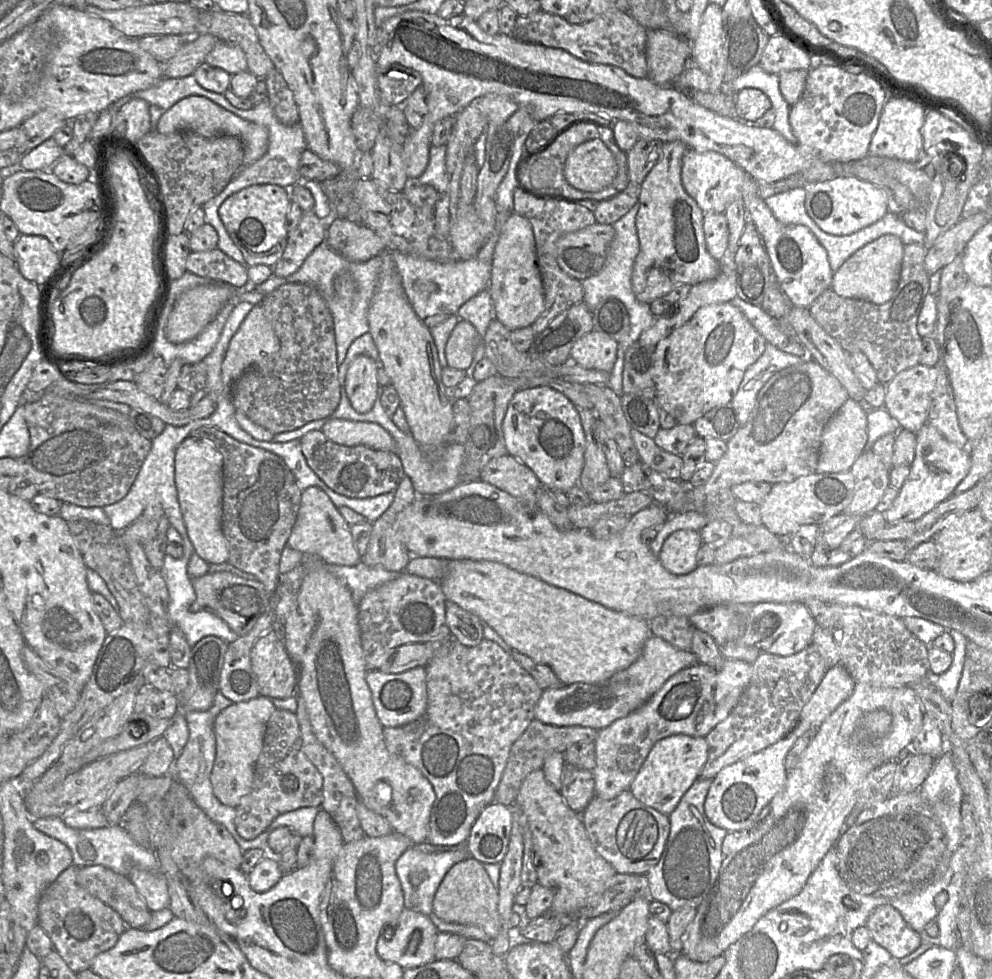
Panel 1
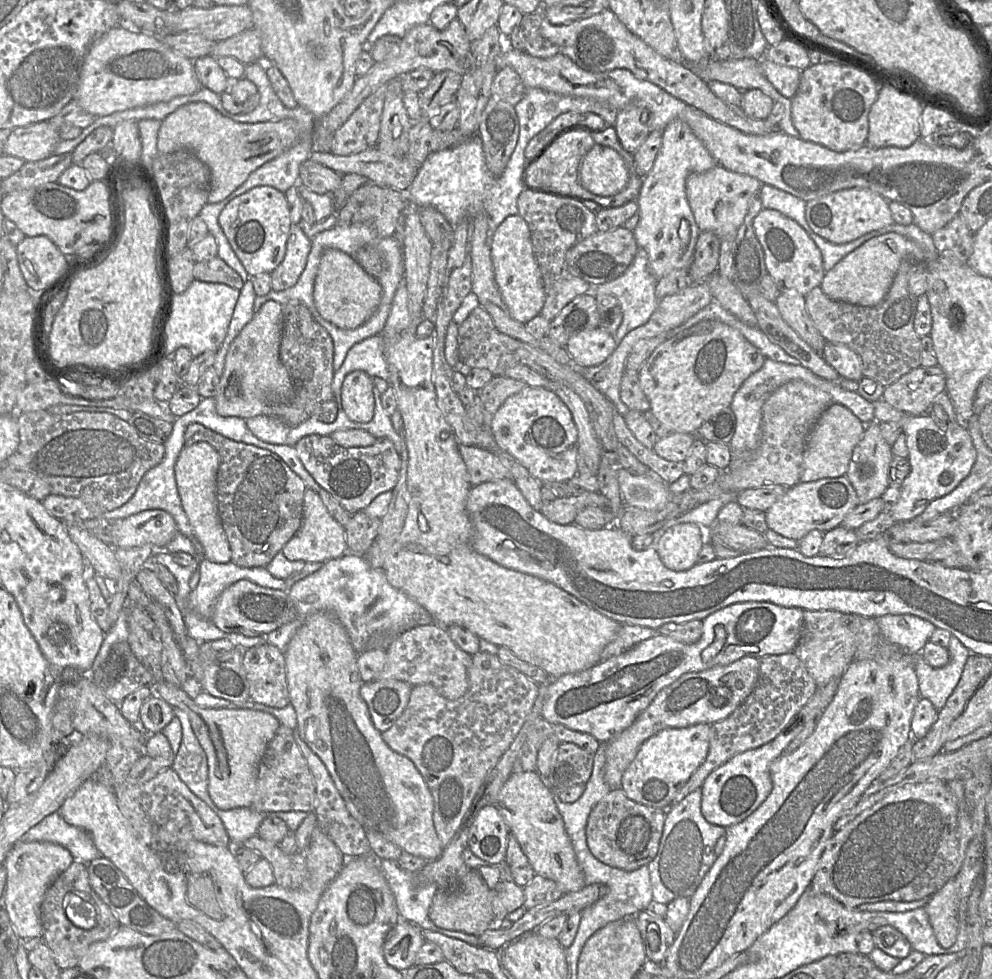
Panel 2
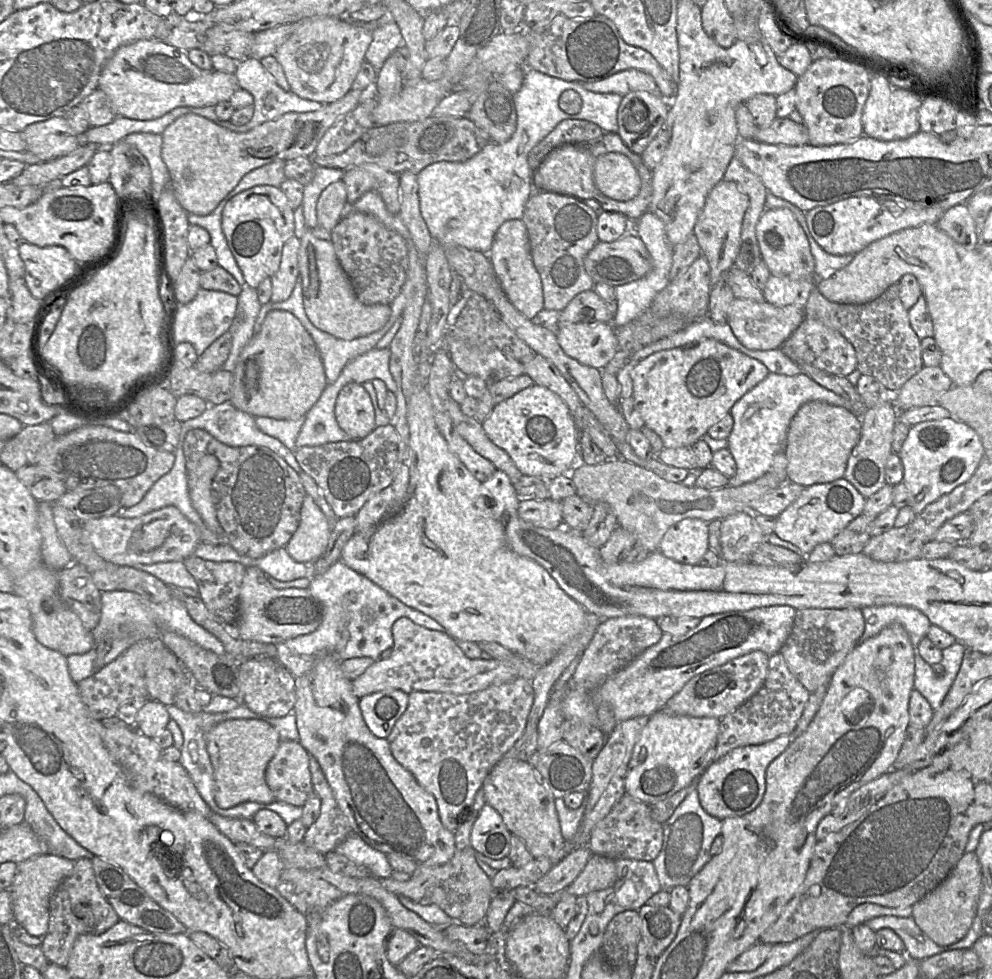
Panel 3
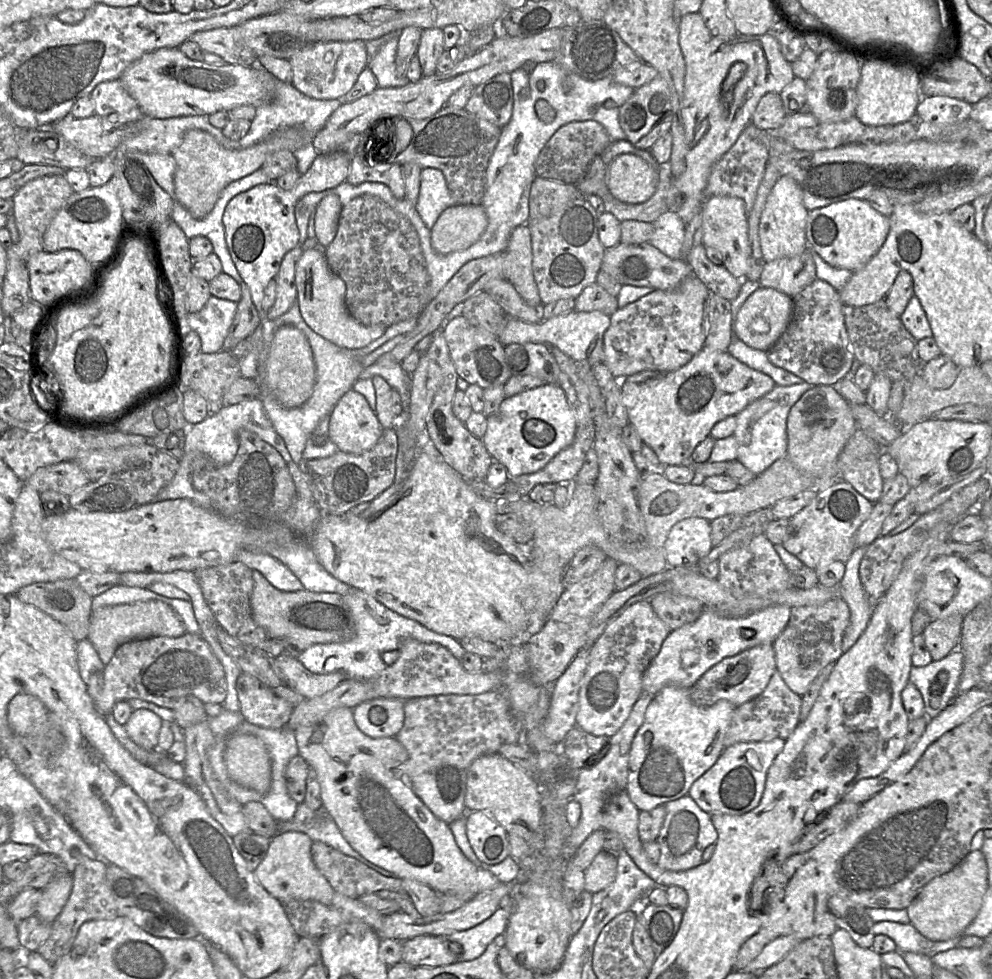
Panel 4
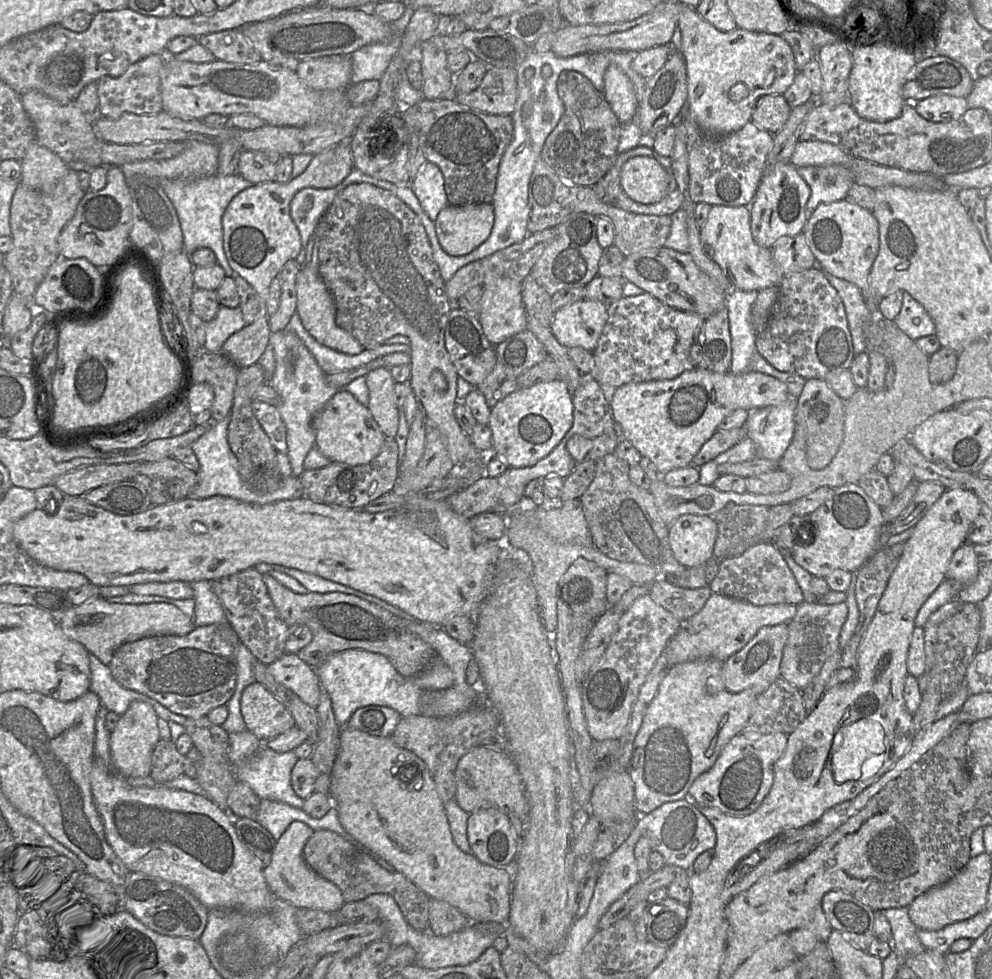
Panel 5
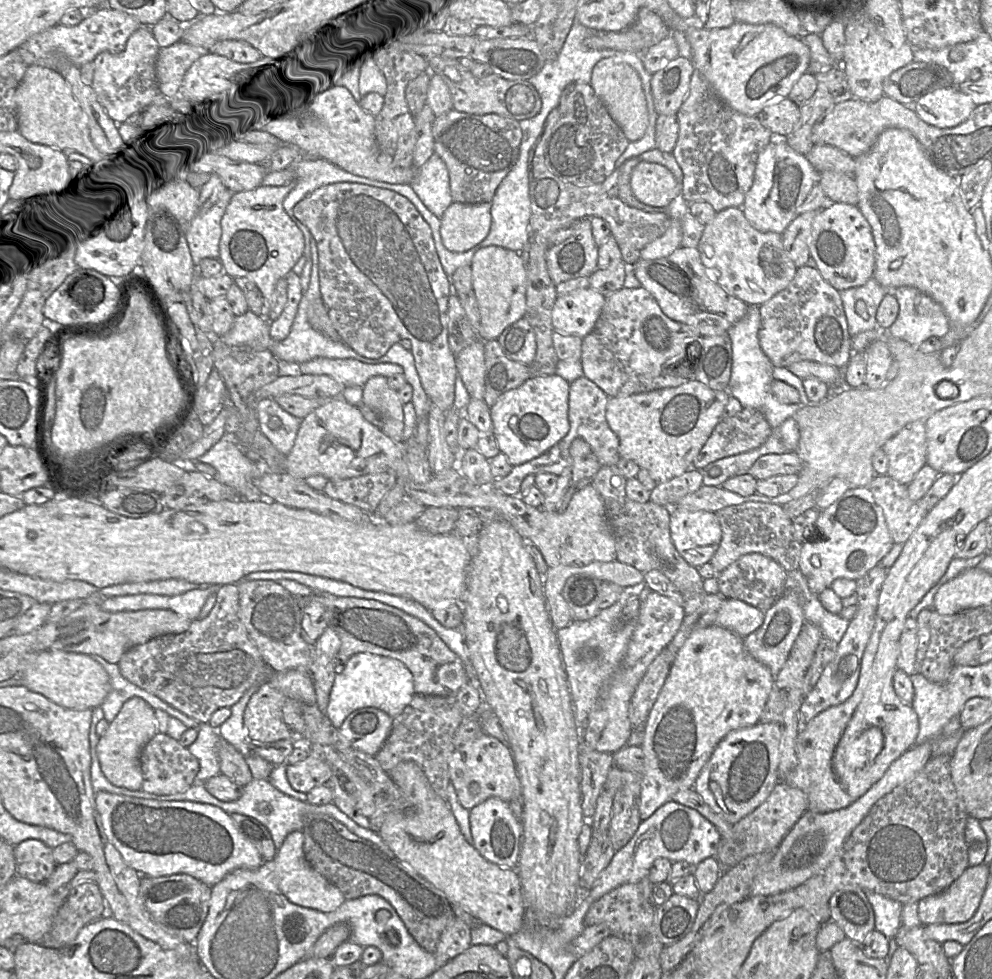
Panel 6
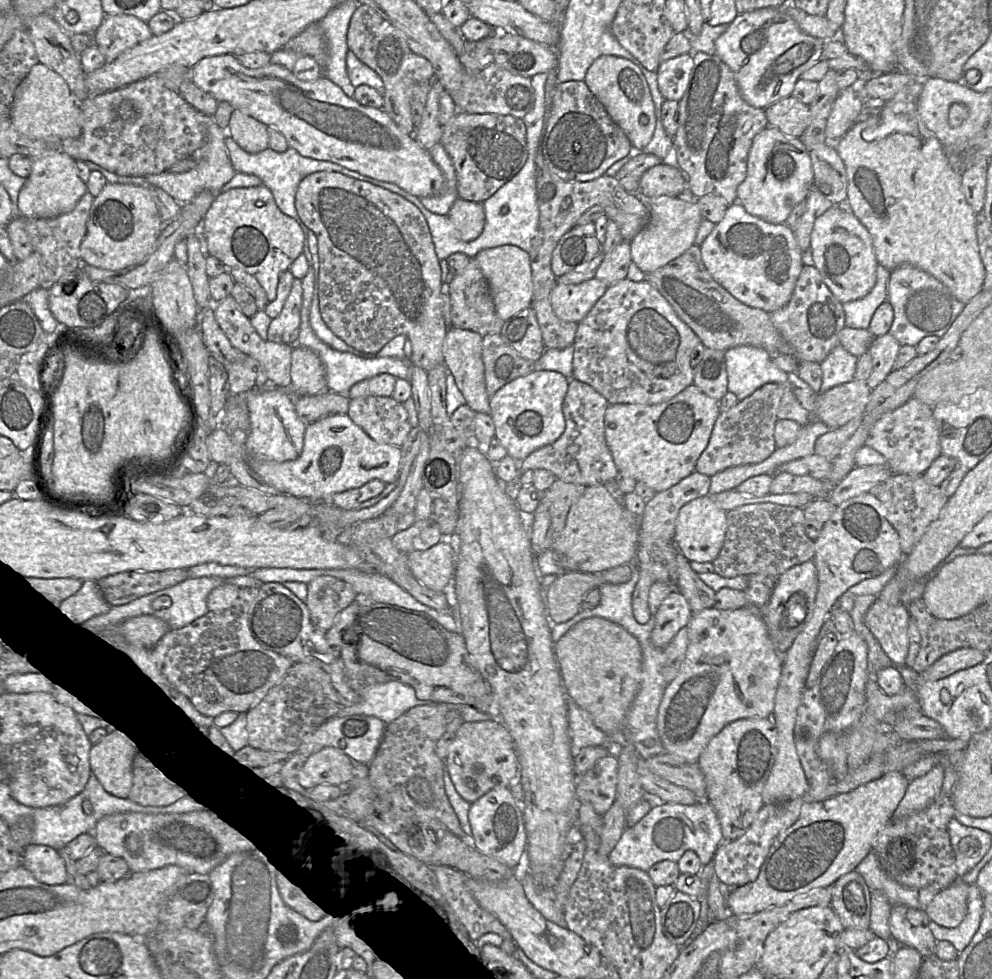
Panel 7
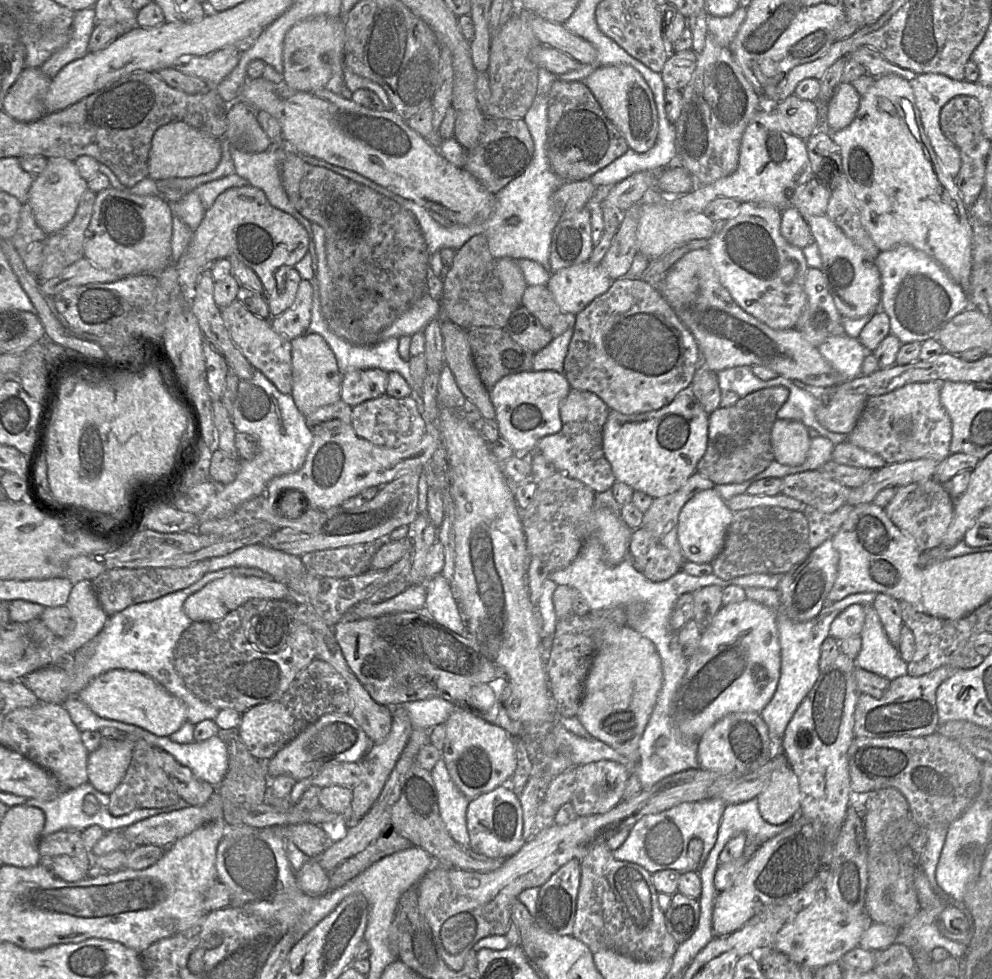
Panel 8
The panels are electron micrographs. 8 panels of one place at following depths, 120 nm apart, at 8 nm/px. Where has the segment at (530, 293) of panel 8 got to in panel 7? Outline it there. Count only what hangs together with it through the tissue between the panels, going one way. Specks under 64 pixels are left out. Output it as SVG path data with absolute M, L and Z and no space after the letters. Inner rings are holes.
M550 298L534 300L532 308L537 316L546 349L563 349L574 344L579 323L558 318Z

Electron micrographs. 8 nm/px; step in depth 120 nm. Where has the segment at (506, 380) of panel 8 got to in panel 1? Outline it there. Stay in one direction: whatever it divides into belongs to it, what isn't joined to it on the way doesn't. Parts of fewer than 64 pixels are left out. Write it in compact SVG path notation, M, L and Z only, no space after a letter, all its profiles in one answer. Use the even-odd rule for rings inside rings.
M549 386L522 388L511 398L502 422L507 453L528 466L546 489L567 492L576 486L584 465L585 435L576 406Z

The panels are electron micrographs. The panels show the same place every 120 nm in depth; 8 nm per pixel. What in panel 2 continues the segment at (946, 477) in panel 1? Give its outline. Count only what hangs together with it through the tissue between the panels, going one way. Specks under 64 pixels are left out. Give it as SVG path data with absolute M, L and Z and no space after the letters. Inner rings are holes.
M883 399L873 404L875 420L900 422L906 435L910 472L900 486L899 500L890 514L895 522L910 521L923 513L930 502L950 493L969 475L976 461L976 449L965 424L944 422L930 415L907 415Z

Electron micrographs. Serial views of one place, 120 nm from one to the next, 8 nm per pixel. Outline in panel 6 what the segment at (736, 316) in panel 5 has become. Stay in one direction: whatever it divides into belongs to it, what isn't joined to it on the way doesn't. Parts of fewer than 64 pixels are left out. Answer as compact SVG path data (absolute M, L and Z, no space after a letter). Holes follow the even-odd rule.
M749 306L746 315L728 330L732 349L731 376L727 390L730 396L739 400L743 408L759 411L772 429L779 427L786 419L793 417L803 406L782 404L772 395L770 385L773 365L760 348L758 332L761 326L760 311L757 306Z

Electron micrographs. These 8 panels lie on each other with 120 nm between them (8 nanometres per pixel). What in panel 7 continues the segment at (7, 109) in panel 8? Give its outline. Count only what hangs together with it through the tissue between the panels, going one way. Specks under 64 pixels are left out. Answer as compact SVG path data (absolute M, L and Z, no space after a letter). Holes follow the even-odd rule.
M37 63L14 93L10 123L19 133L32 139L59 141L77 138L82 132L80 103L59 73L47 65Z

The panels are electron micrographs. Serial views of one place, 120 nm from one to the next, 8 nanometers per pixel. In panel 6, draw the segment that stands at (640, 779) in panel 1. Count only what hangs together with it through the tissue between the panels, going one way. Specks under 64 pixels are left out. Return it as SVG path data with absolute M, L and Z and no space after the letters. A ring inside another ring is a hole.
M712 625L695 629L689 635L684 645L677 652L669 675L646 720L644 740L640 746L645 755L644 771L640 775L641 793L639 813L642 821L649 818L663 804L671 801L676 793L693 788L699 773L710 759L714 749L728 733L736 729L753 726L759 723L760 716L775 684L775 677L767 666L748 653L744 646L743 640L744 639L726 628L718 625Z

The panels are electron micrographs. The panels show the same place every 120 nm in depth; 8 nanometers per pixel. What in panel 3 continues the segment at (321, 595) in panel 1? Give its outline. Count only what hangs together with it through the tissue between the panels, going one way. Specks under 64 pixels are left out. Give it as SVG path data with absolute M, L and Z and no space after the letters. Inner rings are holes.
M323 659L319 661L311 671L300 677L296 677L295 679L296 703L294 706L294 713L296 716L296 726L300 744L309 753L309 755L314 757L319 763L326 780L332 789L340 810L348 819L353 831L352 833L355 833L369 846L385 855L391 853L399 854L413 860L418 865L435 866L445 864L453 857L455 852L454 833L447 830L440 822L437 803L434 796L426 791L417 782L415 777L395 760L387 739L378 738L369 730L363 720L358 704L358 698L353 693L352 681L344 676L340 669L340 663L341 662L337 662L334 659Z

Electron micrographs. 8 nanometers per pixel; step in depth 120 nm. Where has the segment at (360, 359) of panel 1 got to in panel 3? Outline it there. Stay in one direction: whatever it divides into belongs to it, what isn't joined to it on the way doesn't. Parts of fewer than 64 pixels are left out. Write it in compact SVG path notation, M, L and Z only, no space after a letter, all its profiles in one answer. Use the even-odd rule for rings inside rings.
M351 382L341 389L335 417L351 440L363 439L376 428L373 403L362 384Z

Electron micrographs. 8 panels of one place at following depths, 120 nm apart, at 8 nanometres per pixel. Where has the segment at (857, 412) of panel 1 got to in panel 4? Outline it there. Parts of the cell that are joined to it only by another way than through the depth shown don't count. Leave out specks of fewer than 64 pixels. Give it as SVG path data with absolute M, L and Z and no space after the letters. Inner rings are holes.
M832 385L813 386L789 411L786 457L806 475L817 478L835 478L838 456L857 428L850 403Z

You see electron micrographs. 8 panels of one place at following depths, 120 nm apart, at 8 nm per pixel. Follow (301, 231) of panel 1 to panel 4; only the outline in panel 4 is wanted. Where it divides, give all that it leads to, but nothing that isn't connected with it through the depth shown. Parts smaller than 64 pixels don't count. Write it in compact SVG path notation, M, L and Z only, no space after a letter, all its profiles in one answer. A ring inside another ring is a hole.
M300 245L289 250L283 257L276 280L276 298L267 312L268 320L275 320L285 314L297 298L295 267L303 250Z

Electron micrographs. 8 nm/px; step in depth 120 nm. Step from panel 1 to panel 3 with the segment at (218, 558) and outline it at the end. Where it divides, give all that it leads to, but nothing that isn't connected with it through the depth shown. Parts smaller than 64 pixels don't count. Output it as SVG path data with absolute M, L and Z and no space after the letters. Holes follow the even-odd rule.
M205 454L194 470L187 473L190 499L204 524L216 534L222 533L216 516L212 481L219 469L219 460L212 454Z

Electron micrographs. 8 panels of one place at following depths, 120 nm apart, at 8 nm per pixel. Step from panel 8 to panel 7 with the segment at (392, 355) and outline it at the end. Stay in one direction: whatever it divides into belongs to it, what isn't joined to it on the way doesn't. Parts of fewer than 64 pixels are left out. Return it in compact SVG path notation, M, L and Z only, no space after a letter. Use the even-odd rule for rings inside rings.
M306 261L308 265L308 271L305 277L301 280L303 289L301 325L296 345L308 347L319 355L325 366L328 389L335 393L347 394L350 388L357 382L383 373L387 373L396 377L397 379L401 378L410 382L411 368L401 359L394 357L363 358L350 352L342 352L333 349L315 335L310 324L310 308L314 291L314 270L311 269L309 261Z

